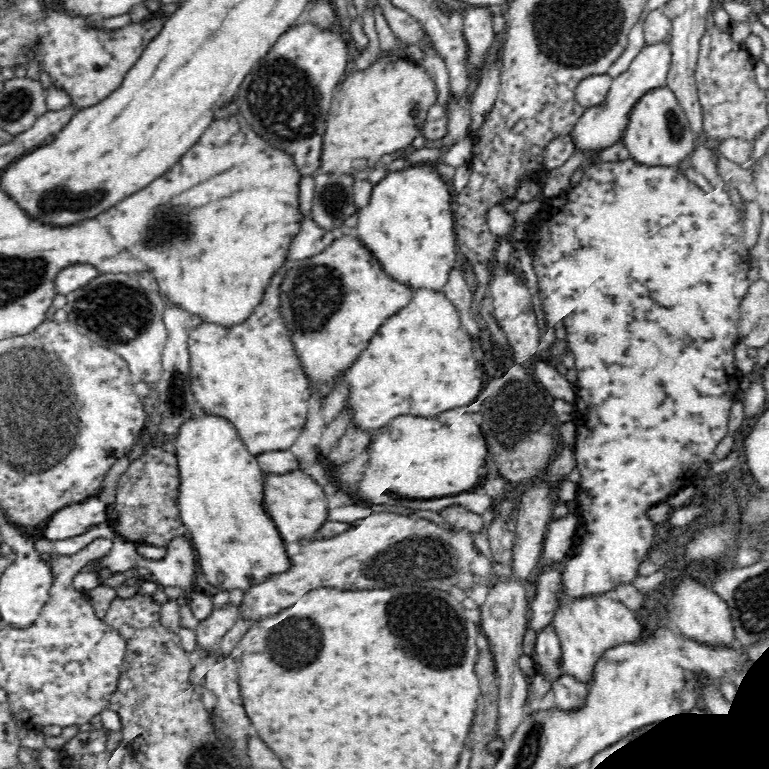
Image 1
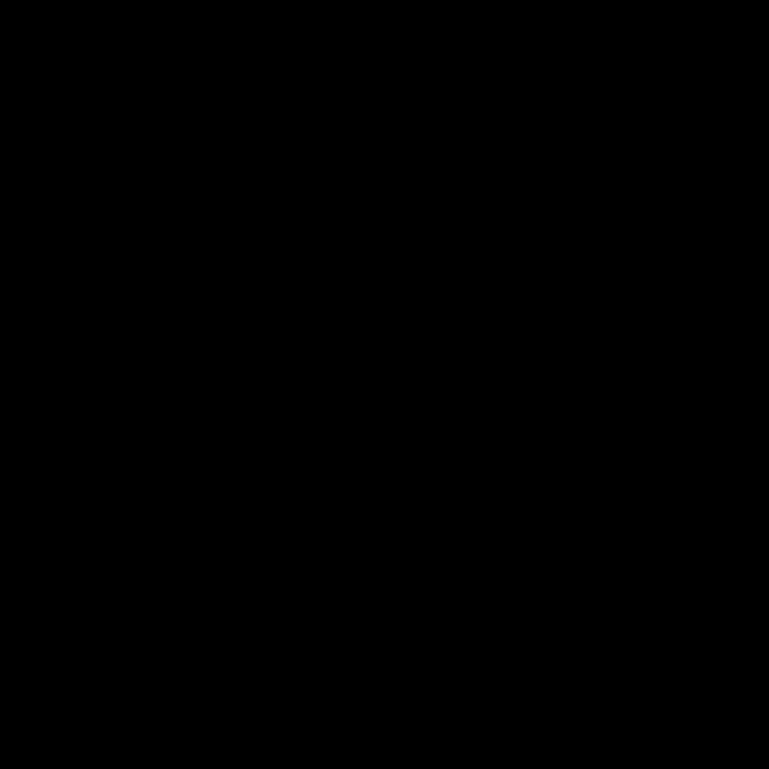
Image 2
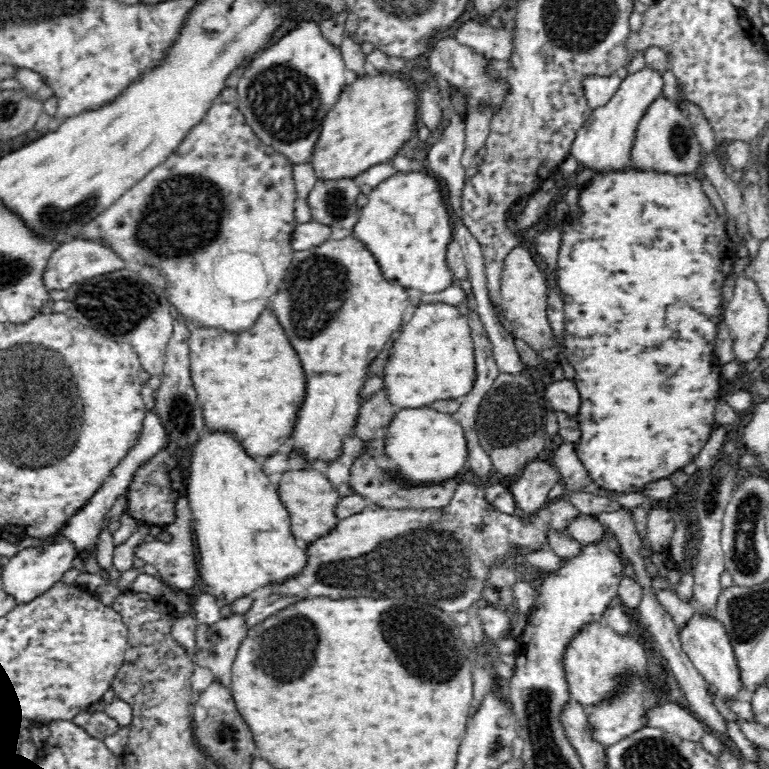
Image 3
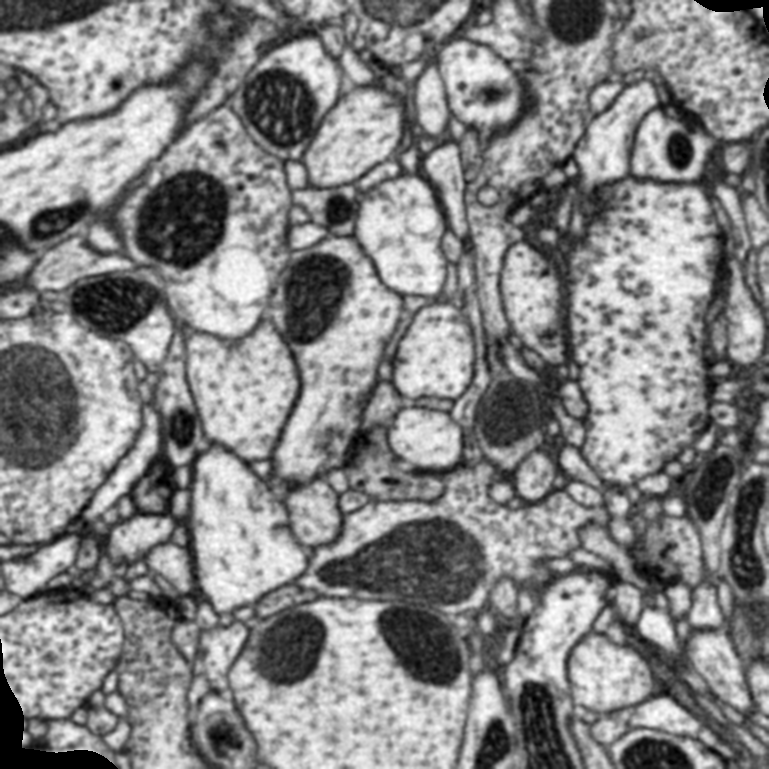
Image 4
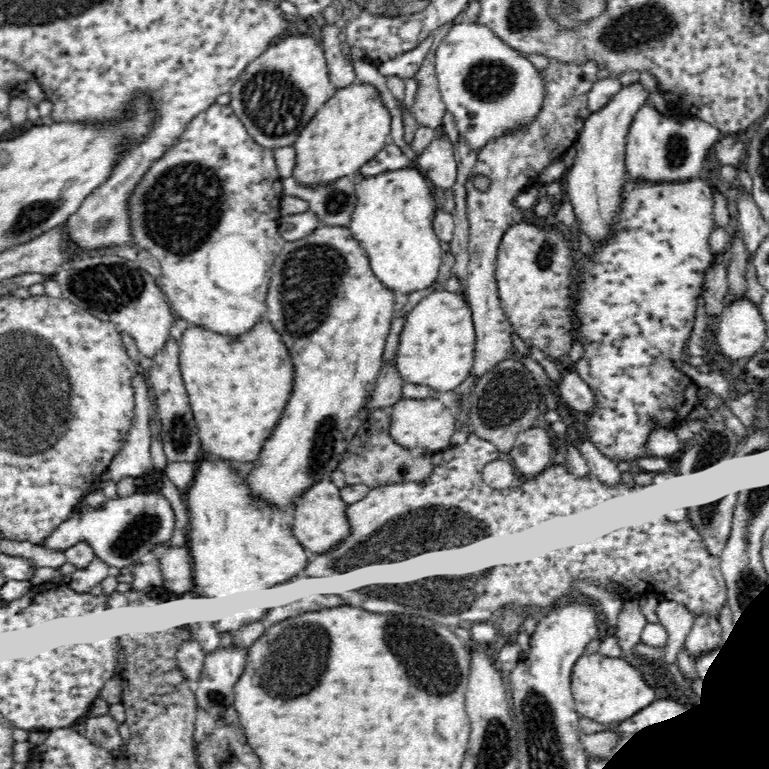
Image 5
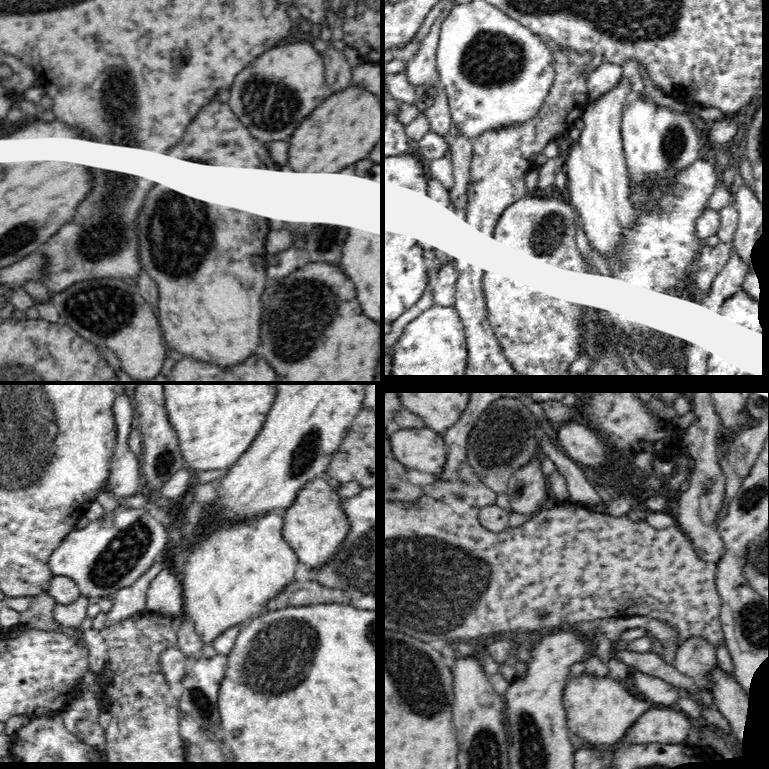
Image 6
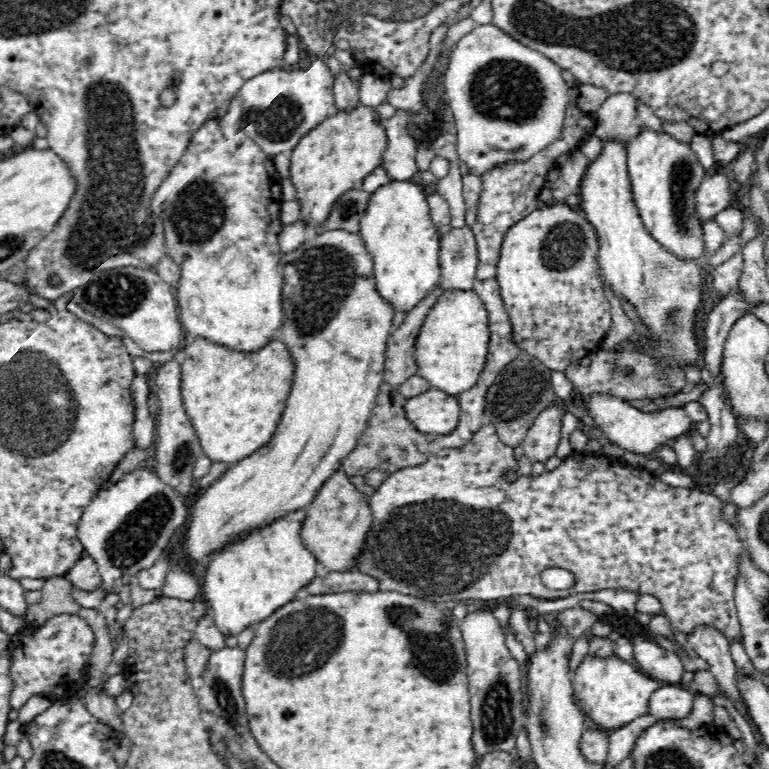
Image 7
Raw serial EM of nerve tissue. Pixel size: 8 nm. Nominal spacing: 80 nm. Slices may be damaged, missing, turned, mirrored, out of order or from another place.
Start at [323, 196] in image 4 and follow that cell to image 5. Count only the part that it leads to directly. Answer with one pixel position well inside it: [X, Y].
[333, 204]

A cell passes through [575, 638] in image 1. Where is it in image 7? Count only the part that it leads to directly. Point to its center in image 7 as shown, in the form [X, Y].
[613, 694]

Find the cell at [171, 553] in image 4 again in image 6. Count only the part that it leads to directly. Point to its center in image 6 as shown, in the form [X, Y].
[164, 597]

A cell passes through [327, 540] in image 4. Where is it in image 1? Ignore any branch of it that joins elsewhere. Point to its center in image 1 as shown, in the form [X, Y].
[299, 503]

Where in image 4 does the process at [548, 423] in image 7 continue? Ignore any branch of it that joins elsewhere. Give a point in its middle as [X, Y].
[535, 475]

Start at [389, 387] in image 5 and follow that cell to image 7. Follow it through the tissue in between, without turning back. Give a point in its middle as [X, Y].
[401, 363]

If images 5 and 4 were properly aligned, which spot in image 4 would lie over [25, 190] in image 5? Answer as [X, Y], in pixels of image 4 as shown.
[28, 203]

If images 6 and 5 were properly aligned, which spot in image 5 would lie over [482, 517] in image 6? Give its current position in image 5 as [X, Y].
[487, 472]

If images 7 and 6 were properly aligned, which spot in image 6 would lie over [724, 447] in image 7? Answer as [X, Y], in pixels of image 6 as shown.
[708, 486]

